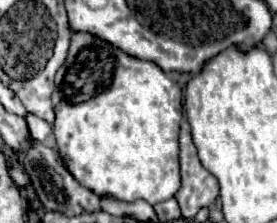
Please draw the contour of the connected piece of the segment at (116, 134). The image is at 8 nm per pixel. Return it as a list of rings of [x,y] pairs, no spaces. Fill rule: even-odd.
[[[76,31],[70,37],[68,57],[54,79],[52,105],[56,113],[52,123],[56,151],[82,187],[100,197],[108,195],[118,201],[144,199],[150,205],[176,195],[180,189],[178,131],[182,121],[182,89],[156,63],[130,57],[92,33]],[[82,95],[94,97],[82,101]]]

